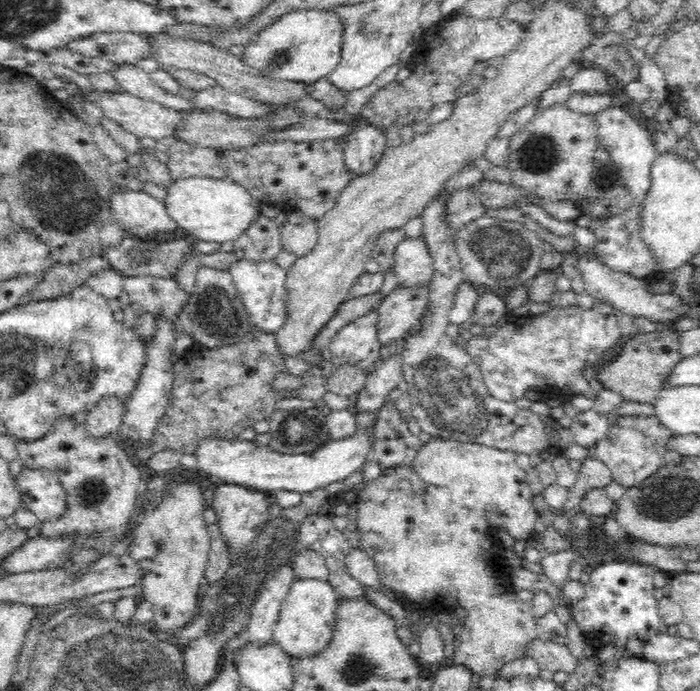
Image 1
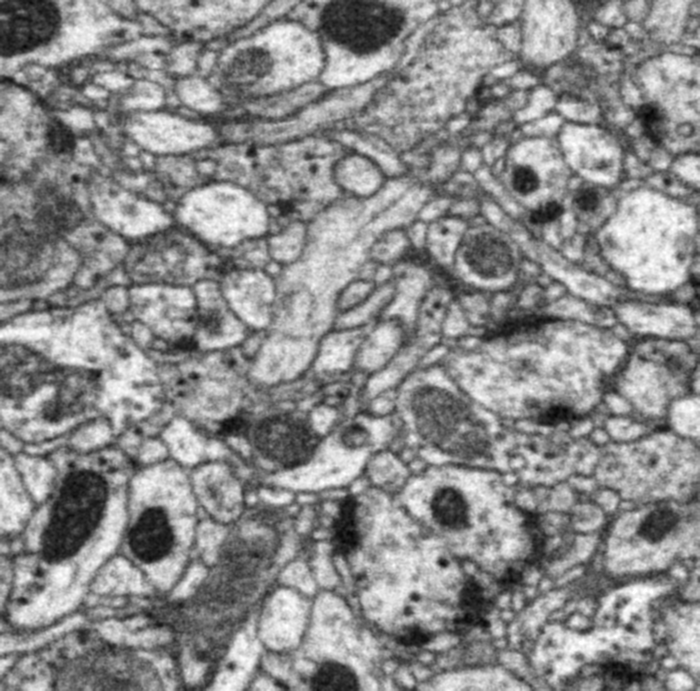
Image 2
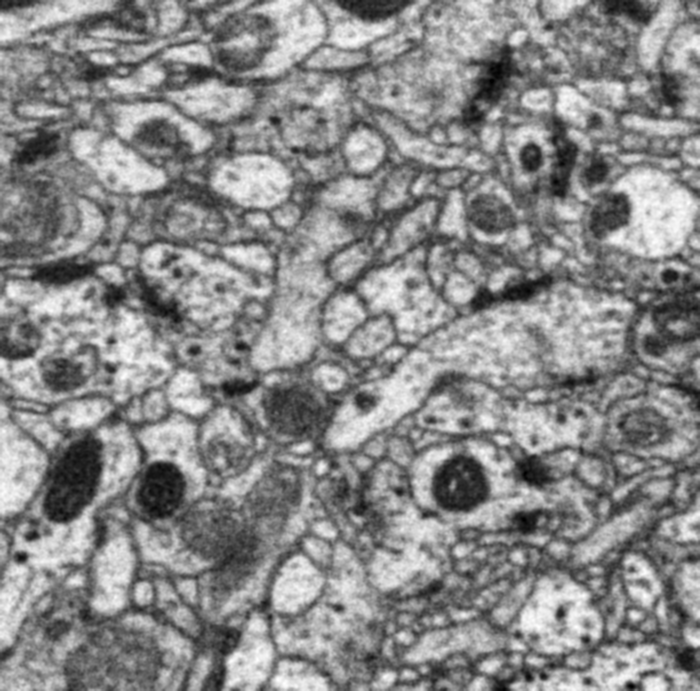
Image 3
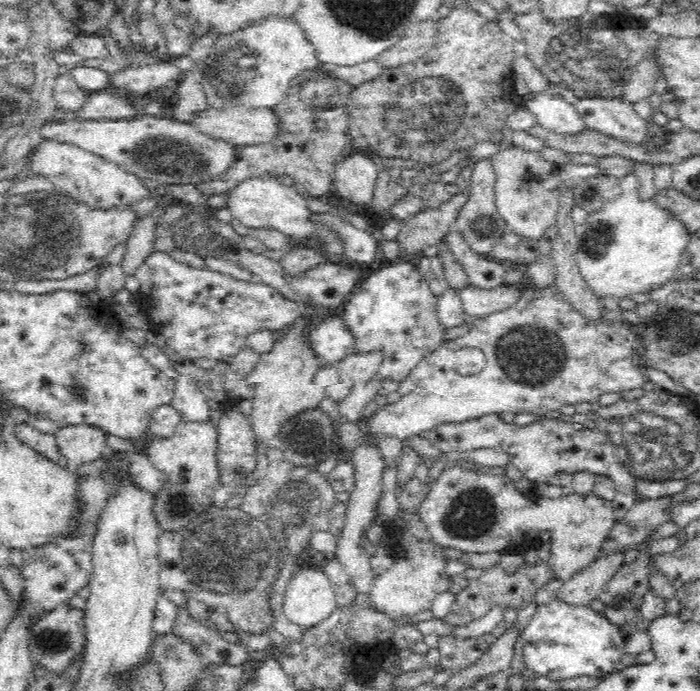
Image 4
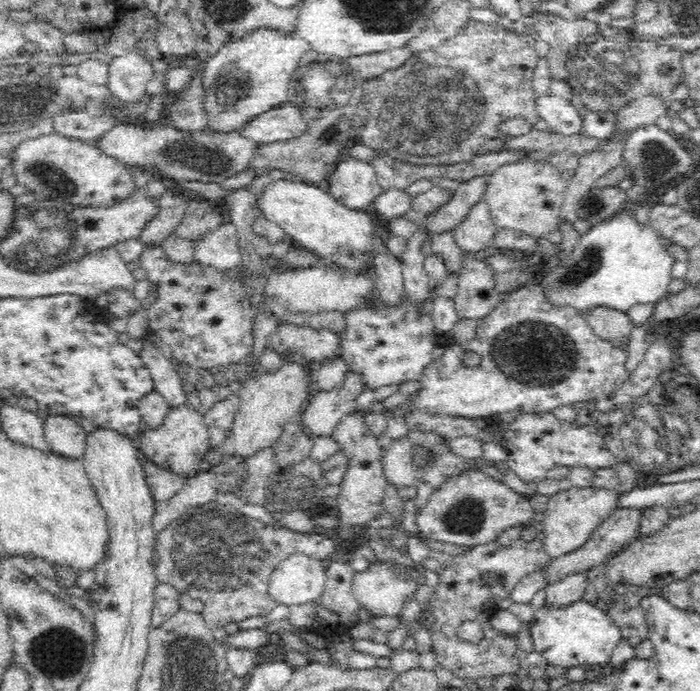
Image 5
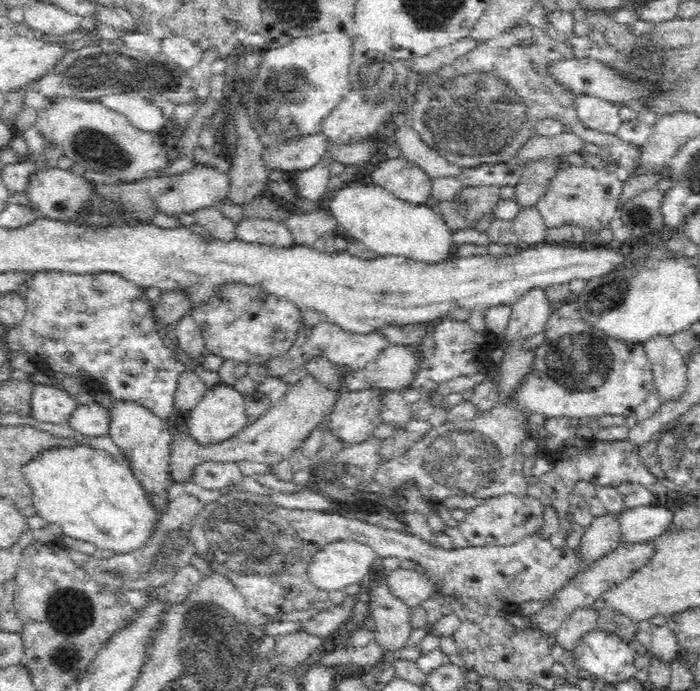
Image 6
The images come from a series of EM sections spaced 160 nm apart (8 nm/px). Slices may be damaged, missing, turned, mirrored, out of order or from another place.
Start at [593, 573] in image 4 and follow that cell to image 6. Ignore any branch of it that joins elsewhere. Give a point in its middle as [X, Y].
[568, 638]

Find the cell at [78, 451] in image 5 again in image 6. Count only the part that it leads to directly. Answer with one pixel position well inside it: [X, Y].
[92, 420]

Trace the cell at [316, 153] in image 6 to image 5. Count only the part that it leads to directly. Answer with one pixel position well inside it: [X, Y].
[209, 158]

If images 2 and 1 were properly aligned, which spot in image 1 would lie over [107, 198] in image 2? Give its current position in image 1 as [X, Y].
[109, 182]

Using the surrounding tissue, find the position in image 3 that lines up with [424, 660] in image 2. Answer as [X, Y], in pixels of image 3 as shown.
[432, 618]

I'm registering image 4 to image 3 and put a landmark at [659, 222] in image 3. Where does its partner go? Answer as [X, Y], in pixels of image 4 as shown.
[655, 240]

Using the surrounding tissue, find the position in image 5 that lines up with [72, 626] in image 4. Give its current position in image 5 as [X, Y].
[77, 639]

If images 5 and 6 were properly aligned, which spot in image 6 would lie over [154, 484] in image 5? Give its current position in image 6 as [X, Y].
[184, 472]

